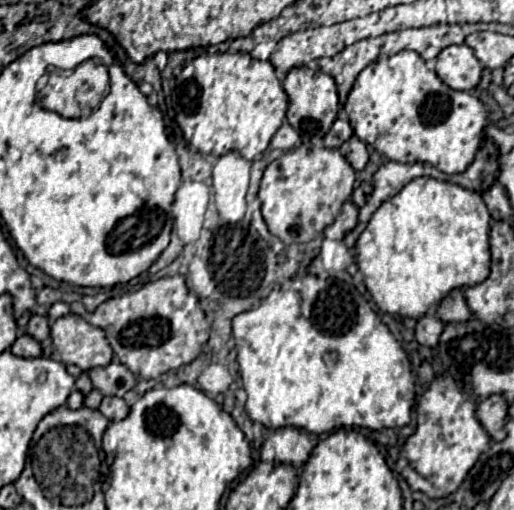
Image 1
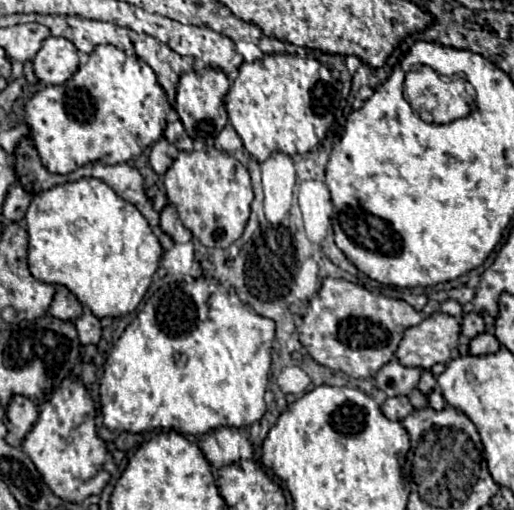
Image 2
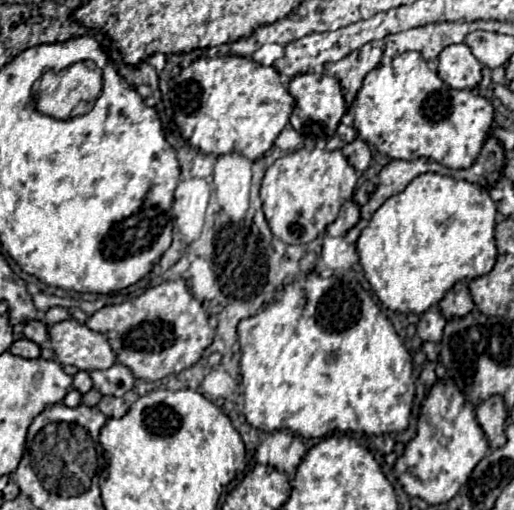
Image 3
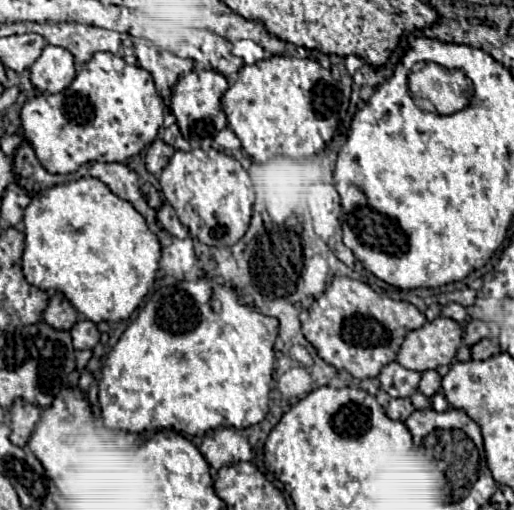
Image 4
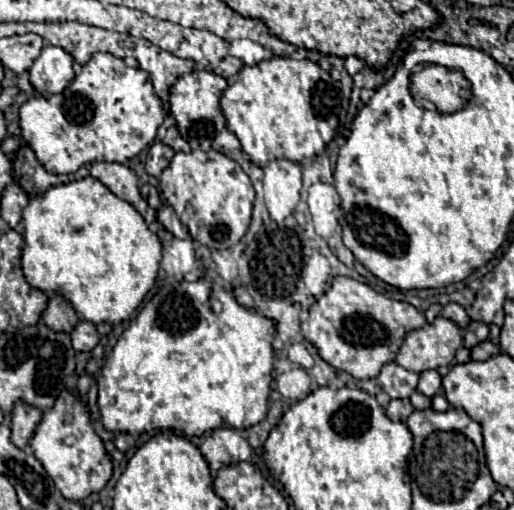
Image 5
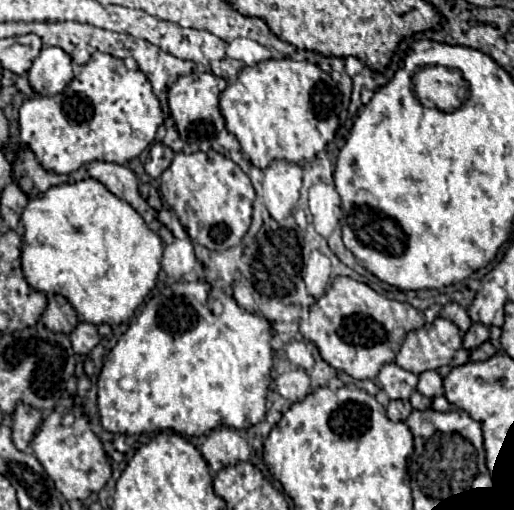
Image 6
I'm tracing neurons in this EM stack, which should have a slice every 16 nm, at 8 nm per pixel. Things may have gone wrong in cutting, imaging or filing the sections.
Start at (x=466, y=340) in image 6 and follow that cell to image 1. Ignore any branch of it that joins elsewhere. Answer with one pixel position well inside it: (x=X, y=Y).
(x=38, y=328)

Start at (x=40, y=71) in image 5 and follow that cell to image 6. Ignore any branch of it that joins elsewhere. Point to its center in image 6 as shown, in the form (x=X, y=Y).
(x=53, y=71)

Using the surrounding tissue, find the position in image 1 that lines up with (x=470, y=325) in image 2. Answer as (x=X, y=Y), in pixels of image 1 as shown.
(x=40, y=328)

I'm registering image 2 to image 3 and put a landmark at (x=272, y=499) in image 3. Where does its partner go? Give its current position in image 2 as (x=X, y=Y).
(x=235, y=494)

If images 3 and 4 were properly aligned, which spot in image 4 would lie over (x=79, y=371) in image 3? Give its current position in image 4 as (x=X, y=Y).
(x=432, y=372)

